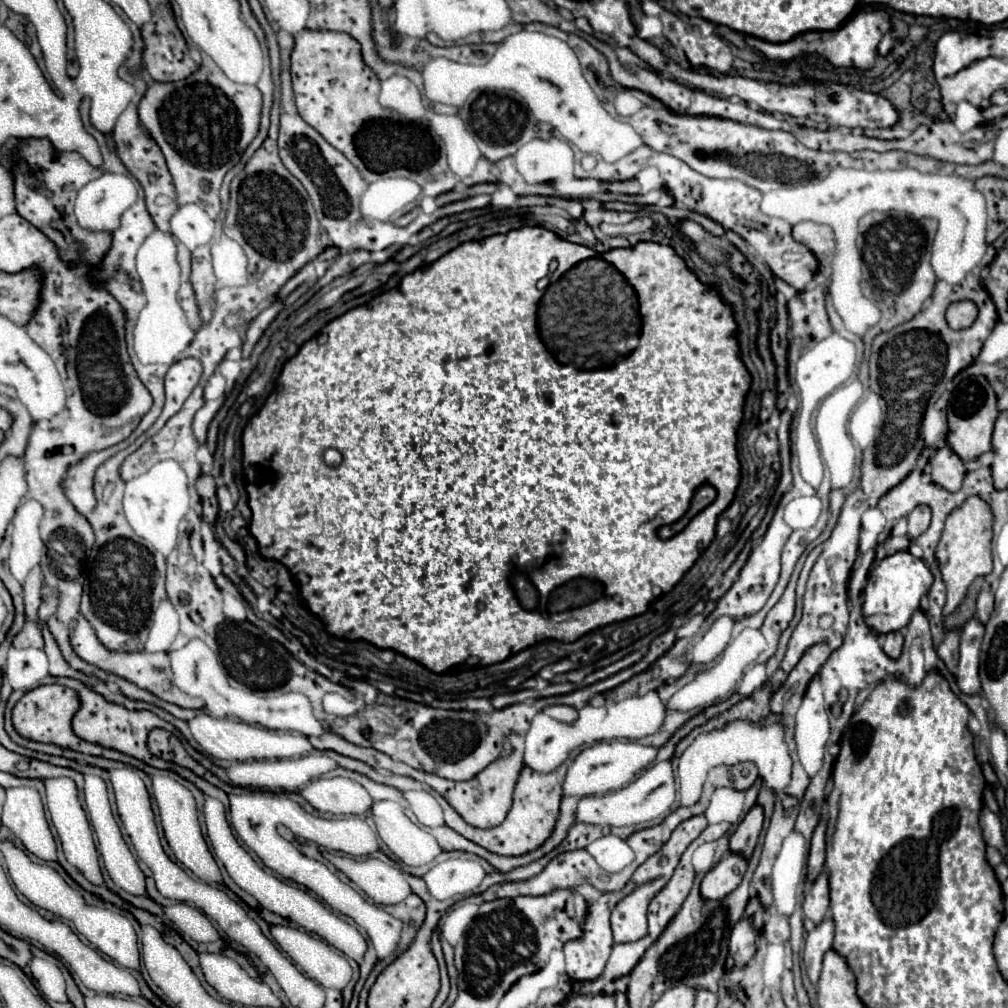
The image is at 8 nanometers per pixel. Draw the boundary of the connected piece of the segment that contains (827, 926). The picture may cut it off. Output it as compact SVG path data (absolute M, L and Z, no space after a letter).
M825 918L821 924L817 924L807 934L803 962L813 984L817 984L819 972L821 972L821 960L823 960L823 954L831 948L831 942L833 942L833 920L831 918Z

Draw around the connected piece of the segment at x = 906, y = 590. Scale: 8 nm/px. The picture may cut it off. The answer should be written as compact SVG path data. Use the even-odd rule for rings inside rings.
M909 550L895 552L887 558L883 558L871 572L867 586L865 586L865 596L863 596L863 616L871 628L879 634L895 632L907 626L911 614L919 608L921 596L931 588L933 584L933 574L925 566L923 560L915 558Z

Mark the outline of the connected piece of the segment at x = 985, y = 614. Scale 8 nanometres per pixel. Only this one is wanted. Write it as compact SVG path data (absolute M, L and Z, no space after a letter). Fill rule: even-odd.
M985 588L979 592L979 598L977 598L977 618L985 624L993 612L993 590L991 588Z

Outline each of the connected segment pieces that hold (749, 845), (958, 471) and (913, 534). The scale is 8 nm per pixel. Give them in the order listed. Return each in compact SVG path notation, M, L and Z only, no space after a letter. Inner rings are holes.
M755 804L747 812L743 822L737 826L737 830L733 832L733 836L729 840L729 850L739 852L741 856L749 858L755 844L757 844L757 836L761 832L761 826L763 826L763 806Z
M949 444L935 450L935 456L931 458L931 478L935 484L947 488L949 492L957 492L963 484L963 478L967 474L963 460L951 450Z
M917 506L909 516L907 536L911 540L915 540L919 534L923 534L929 528L929 522L931 522L931 508L929 506Z

